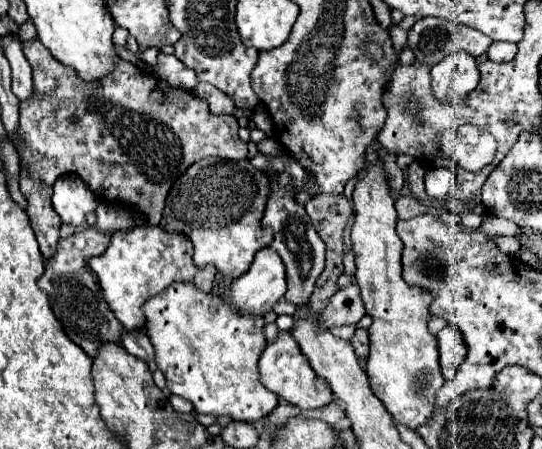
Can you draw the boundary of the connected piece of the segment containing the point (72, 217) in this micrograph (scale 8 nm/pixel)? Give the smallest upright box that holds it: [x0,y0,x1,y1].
[53,175,99,229]

